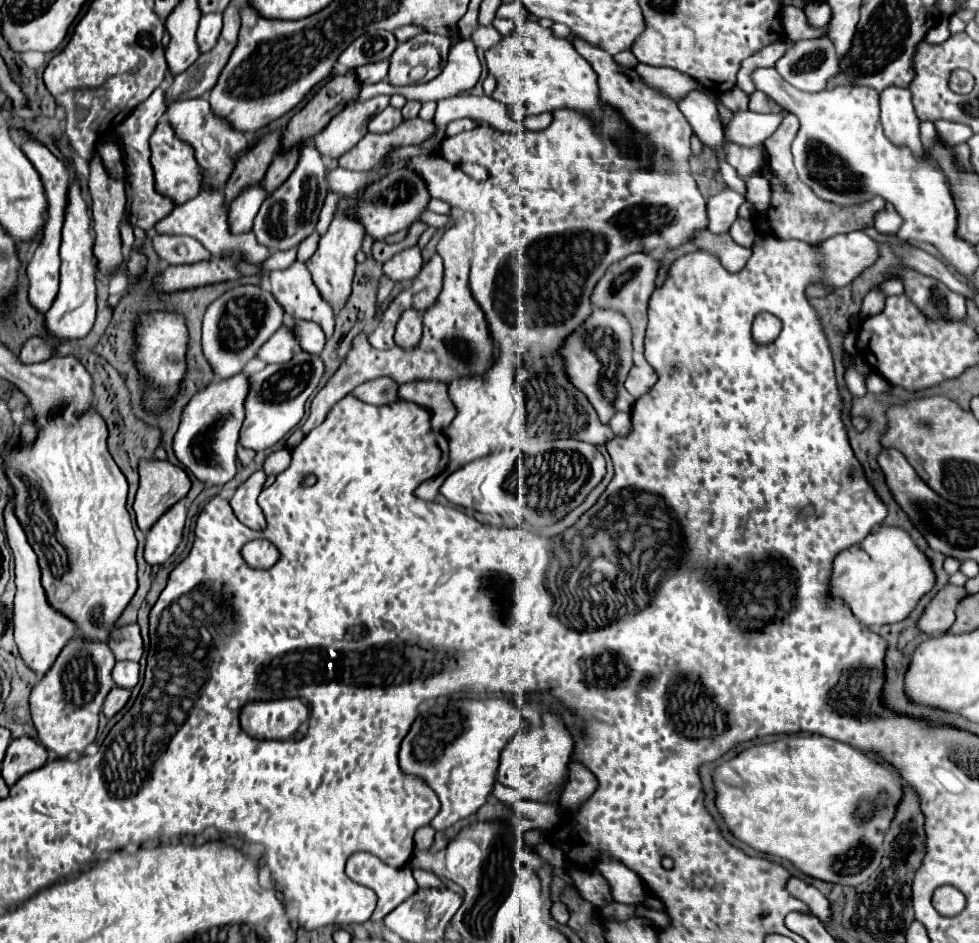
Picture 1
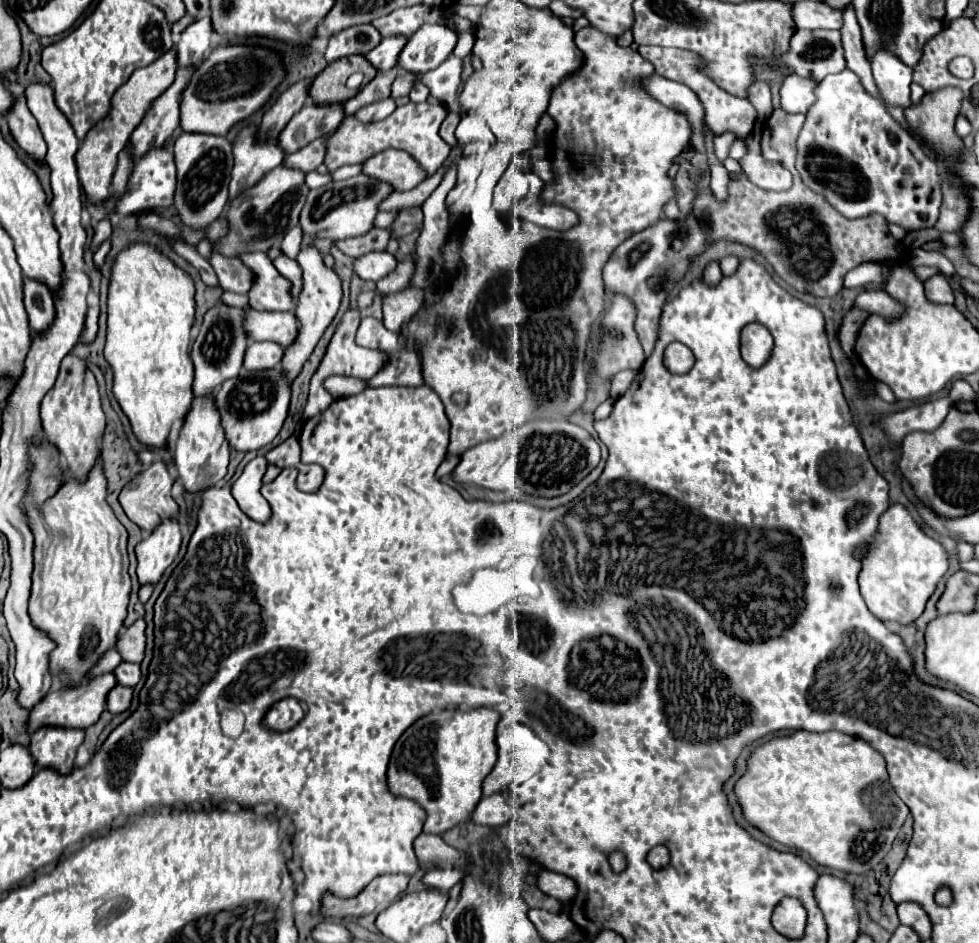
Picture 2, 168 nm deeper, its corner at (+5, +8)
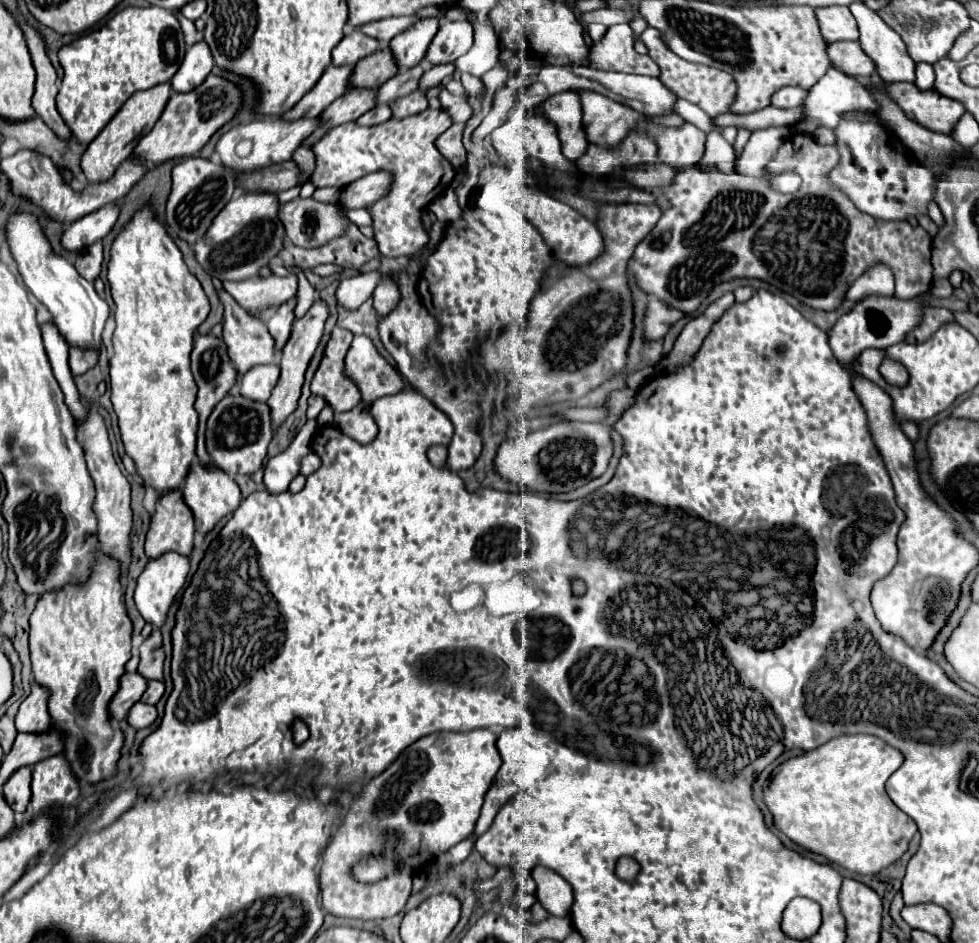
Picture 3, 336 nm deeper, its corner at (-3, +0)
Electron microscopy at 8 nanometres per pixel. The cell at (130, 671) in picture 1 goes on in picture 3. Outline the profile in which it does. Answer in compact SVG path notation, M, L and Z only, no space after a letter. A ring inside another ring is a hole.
M149 680L149 686L147 686L145 696L141 698L141 702L145 702L145 704L153 704L153 706L155 706L155 704L161 700L163 694L165 694L165 684L159 682L159 680Z

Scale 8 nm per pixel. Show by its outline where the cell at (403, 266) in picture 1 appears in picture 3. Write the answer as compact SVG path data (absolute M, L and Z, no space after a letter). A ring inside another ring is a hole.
M379 272L355 274L351 278L343 278L337 292L335 292L337 306L351 310L351 312L357 310L373 294L373 288L377 286L379 280L381 280Z

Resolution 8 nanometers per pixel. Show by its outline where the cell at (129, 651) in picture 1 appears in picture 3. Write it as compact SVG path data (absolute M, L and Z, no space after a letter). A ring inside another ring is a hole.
M153 630L153 634L139 646L141 662L139 662L139 674L147 680L161 680L163 682L163 638L159 630Z

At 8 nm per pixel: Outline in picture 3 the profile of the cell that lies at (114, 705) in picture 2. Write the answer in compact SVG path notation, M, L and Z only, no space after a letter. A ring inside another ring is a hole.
M139 702L139 704L135 704L135 706L131 708L127 720L129 720L129 724L135 726L137 730L139 730L139 728L147 728L147 726L151 726L151 724L157 720L157 708Z

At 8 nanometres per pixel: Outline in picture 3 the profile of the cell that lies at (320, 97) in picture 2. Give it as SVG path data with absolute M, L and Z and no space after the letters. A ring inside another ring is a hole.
M389 48L377 50L357 62L357 66L353 68L351 86L353 88L379 88L397 70L399 68L397 68Z

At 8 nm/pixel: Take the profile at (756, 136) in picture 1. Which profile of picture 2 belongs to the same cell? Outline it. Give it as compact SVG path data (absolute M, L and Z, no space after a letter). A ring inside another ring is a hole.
M795 74L787 76L779 91L781 102L785 104L785 110L793 114L805 114L807 108L815 100L813 88L815 88L815 82L811 82L811 80L803 80Z

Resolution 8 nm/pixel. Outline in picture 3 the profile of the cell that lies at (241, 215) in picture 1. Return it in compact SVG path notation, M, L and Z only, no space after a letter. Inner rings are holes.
M321 116L315 118L301 118L301 120L253 120L249 124L237 124L233 126L229 132L221 134L221 138L217 140L215 152L221 158L221 162L233 170L257 170L263 166L271 166L271 164L279 164L285 160L291 160L293 150L305 140L309 138L317 128L321 128L323 120Z

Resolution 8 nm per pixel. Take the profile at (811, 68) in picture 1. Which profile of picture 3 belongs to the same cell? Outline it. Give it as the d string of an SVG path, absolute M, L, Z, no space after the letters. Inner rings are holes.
M833 42L827 46L827 54L829 54L831 66L839 68L849 76L869 78L871 74L875 74L873 60L865 56L865 52L857 42Z

